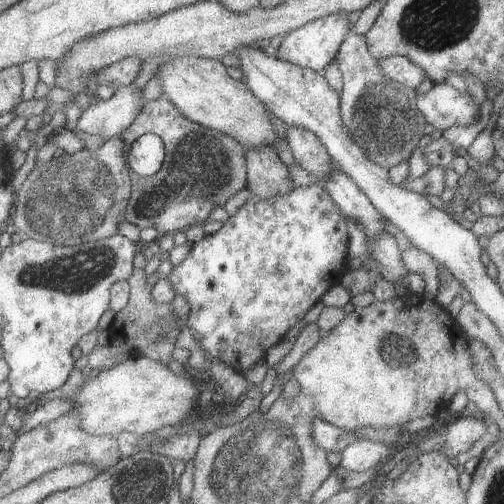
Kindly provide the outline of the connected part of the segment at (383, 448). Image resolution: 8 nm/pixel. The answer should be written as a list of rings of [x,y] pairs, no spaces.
[[[362,439],[346,446],[341,452],[340,467],[343,472],[354,470],[357,472],[367,471],[369,468],[378,466],[386,458],[392,458],[393,445],[375,440]]]

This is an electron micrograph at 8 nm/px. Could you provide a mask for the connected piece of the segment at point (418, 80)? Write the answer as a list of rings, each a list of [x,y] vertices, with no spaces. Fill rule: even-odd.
[[[391,56],[379,60],[380,70],[388,80],[394,80],[410,89],[418,89],[418,86],[427,78],[427,74],[414,64],[409,58]]]

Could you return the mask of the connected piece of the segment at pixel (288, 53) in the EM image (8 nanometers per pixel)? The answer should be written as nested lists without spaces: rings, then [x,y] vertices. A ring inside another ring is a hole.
[[[336,12],[324,18],[319,18],[293,30],[286,35],[276,50],[276,58],[286,62],[291,62],[300,68],[309,68],[316,72],[324,72],[325,68],[337,58],[337,54],[342,42],[351,30],[350,20],[346,12]]]

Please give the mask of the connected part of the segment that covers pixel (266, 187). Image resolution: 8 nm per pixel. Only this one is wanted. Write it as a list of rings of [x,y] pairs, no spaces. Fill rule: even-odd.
[[[260,146],[246,151],[247,186],[251,195],[258,198],[274,198],[278,194],[288,194],[295,185],[290,178],[290,170],[278,157],[276,148]]]

